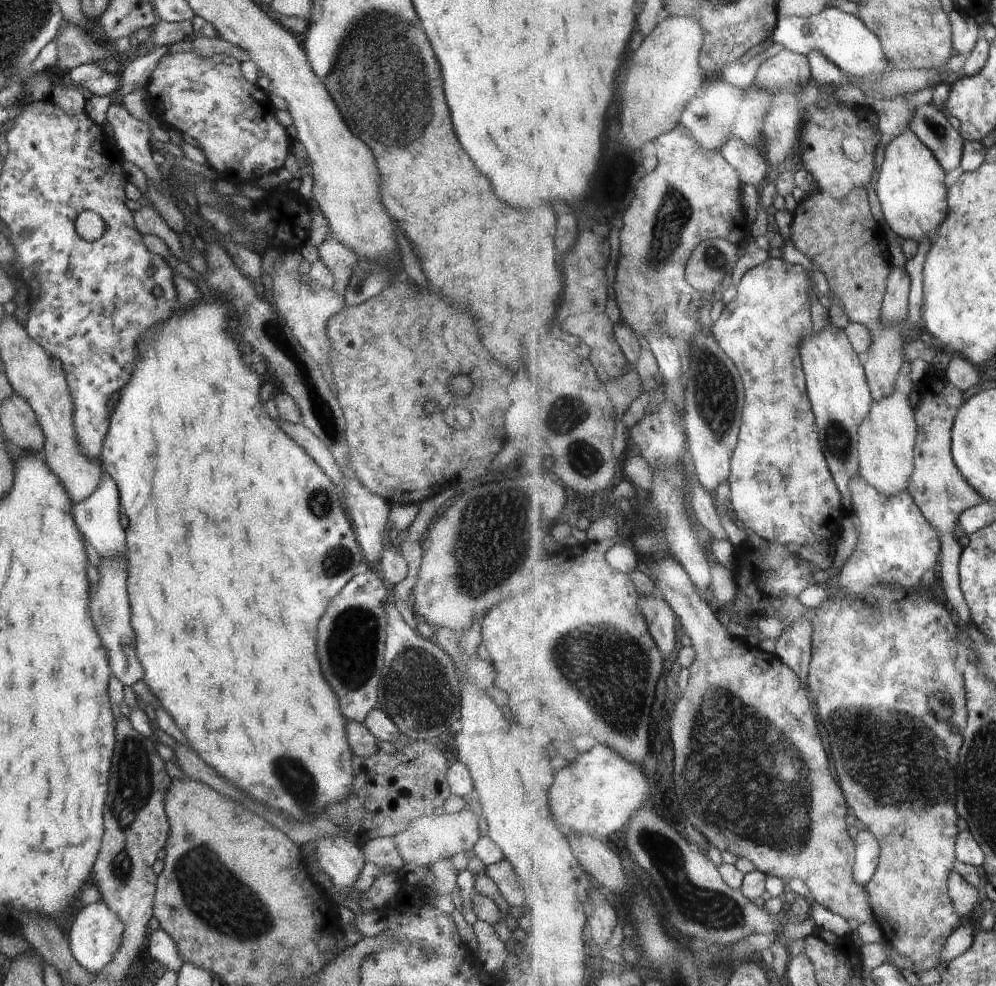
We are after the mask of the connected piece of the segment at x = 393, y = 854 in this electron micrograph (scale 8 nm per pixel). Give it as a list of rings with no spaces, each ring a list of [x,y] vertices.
[[[378,837],[364,843],[361,848],[364,856],[364,862],[380,866],[384,870],[392,870],[392,873],[397,873],[405,863],[402,860],[396,846],[394,846],[394,838]]]

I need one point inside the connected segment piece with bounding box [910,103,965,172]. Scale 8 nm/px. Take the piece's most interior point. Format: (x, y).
(930, 122)

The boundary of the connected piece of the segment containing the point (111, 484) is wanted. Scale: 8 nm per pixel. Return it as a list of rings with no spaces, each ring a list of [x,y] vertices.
[[[102,471],[98,488],[92,492],[92,496],[72,506],[72,514],[74,514],[74,520],[80,532],[86,536],[86,540],[104,560],[126,558],[126,532],[120,522],[120,498],[118,496],[120,494],[118,494],[116,482],[112,480],[112,476],[108,476],[108,472]]]

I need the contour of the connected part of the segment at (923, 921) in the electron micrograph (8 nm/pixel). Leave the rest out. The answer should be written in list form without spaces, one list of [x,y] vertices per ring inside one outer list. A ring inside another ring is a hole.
[[[769,542],[769,544],[768,552],[764,552],[760,548],[750,548],[750,546],[736,546],[738,570],[736,570],[734,578],[740,584],[740,592],[736,596],[736,602],[726,604],[725,610],[730,612],[731,615],[736,614],[736,616],[740,616],[740,614],[742,616],[750,616],[752,610],[758,610],[762,614],[780,618],[785,625],[785,629],[790,628],[798,620],[812,620],[812,624],[814,624],[814,654],[813,661],[811,662],[811,674],[809,675],[812,696],[814,696],[818,712],[820,712],[820,716],[822,716],[822,720],[826,724],[826,730],[828,730],[828,736],[830,736],[830,742],[832,742],[830,748],[832,748],[834,764],[836,764],[836,770],[838,770],[838,776],[840,776],[840,784],[842,784],[842,788],[844,788],[844,792],[848,796],[848,802],[856,810],[858,818],[878,836],[878,840],[882,844],[880,868],[878,868],[874,880],[871,880],[867,885],[876,921],[882,928],[885,940],[892,944],[902,956],[910,958],[920,970],[942,969],[944,967],[944,948],[947,948],[948,940],[960,928],[960,925],[966,921],[956,910],[954,900],[952,900],[950,894],[950,888],[948,888],[948,880],[950,880],[950,876],[952,876],[952,872],[955,870],[954,862],[958,861],[956,860],[956,838],[960,834],[960,830],[958,830],[958,810],[956,810],[958,754],[960,754],[960,750],[964,746],[964,730],[966,730],[966,726],[969,723],[967,681],[965,680],[965,672],[956,668],[958,642],[952,640],[952,638],[958,636],[958,626],[956,626],[956,622],[952,618],[952,613],[954,612],[946,608],[949,604],[938,602],[939,598],[936,598],[936,596],[934,598],[924,596],[924,594],[920,594],[919,589],[890,588],[890,586],[882,586],[882,584],[876,586],[874,590],[870,590],[868,595],[843,597],[834,594],[834,596],[831,596],[832,584],[830,584],[830,581],[828,581],[828,584],[824,584],[822,575],[820,576],[819,572],[814,570],[810,560],[794,556],[784,544],[772,544],[772,542]],[[817,583],[824,585],[829,590],[830,595],[820,607],[811,609],[800,602],[800,594],[809,586]],[[934,698],[940,698],[944,702],[944,706],[950,705],[952,710],[954,710],[948,720],[942,720],[936,714],[936,710],[932,710],[930,704],[932,704]],[[852,766],[890,766],[890,768],[852,768]]]

